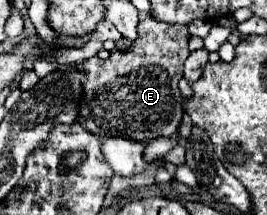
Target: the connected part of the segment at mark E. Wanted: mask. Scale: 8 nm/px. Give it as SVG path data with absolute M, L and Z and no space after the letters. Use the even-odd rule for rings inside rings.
M147 17L139 21L137 33L139 37L127 51L113 49L105 61L89 57L83 63L77 63L77 69L87 75L81 83L83 95L79 101L77 121L89 133L99 137L125 137L139 143L151 143L159 137L173 137L179 133L183 99L177 83L183 77L183 63L189 57L187 41L191 35L187 25L169 25Z

